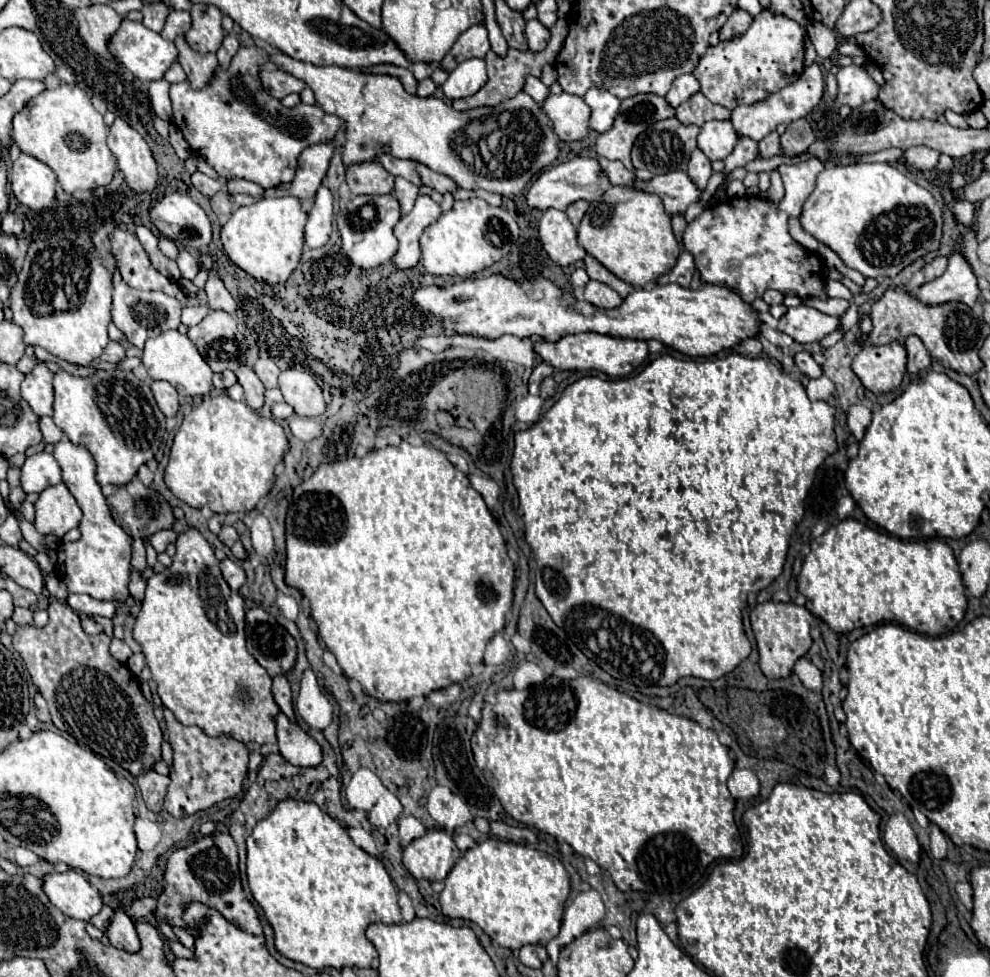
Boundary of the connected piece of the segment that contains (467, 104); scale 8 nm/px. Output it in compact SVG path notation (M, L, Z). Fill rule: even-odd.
M559 19L559 21L553 25L553 29L551 29L551 39L549 39L547 47L545 47L541 53L533 53L533 51L529 53L529 49L527 49L527 51L509 49L507 57L499 57L499 55L495 55L493 51L489 51L487 57L485 57L487 73L489 73L489 81L485 83L485 87L479 89L479 91L477 91L475 95L471 95L471 97L455 99L451 107L453 107L455 111L467 111L467 109L483 107L483 105L491 105L491 107L493 107L493 105L499 105L499 103L503 103L503 101L515 97L515 95L523 89L525 75L533 73L535 77L541 77L541 69L543 69L543 65L545 65L545 63L555 63L557 53L561 51L561 45L563 45L563 41L565 41L565 37L567 37L567 31L569 31L567 21L565 21L565 19Z

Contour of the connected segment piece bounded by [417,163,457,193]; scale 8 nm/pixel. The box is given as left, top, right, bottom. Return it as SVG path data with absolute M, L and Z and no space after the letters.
M417 163L417 173L419 173L423 185L427 185L427 187L439 191L439 193L447 193L447 191L455 191L457 189L455 183L449 177L445 177L441 173L435 173L435 171L431 171L429 167L425 167L421 163Z

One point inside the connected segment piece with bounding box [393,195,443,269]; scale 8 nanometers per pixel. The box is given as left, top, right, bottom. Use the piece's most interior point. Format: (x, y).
(408, 230)

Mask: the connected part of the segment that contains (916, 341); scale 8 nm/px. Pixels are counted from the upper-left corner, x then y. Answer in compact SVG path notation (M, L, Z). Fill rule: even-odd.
M909 335L905 339L905 347L907 347L907 371L909 373L919 373L931 365L931 355L919 337Z

